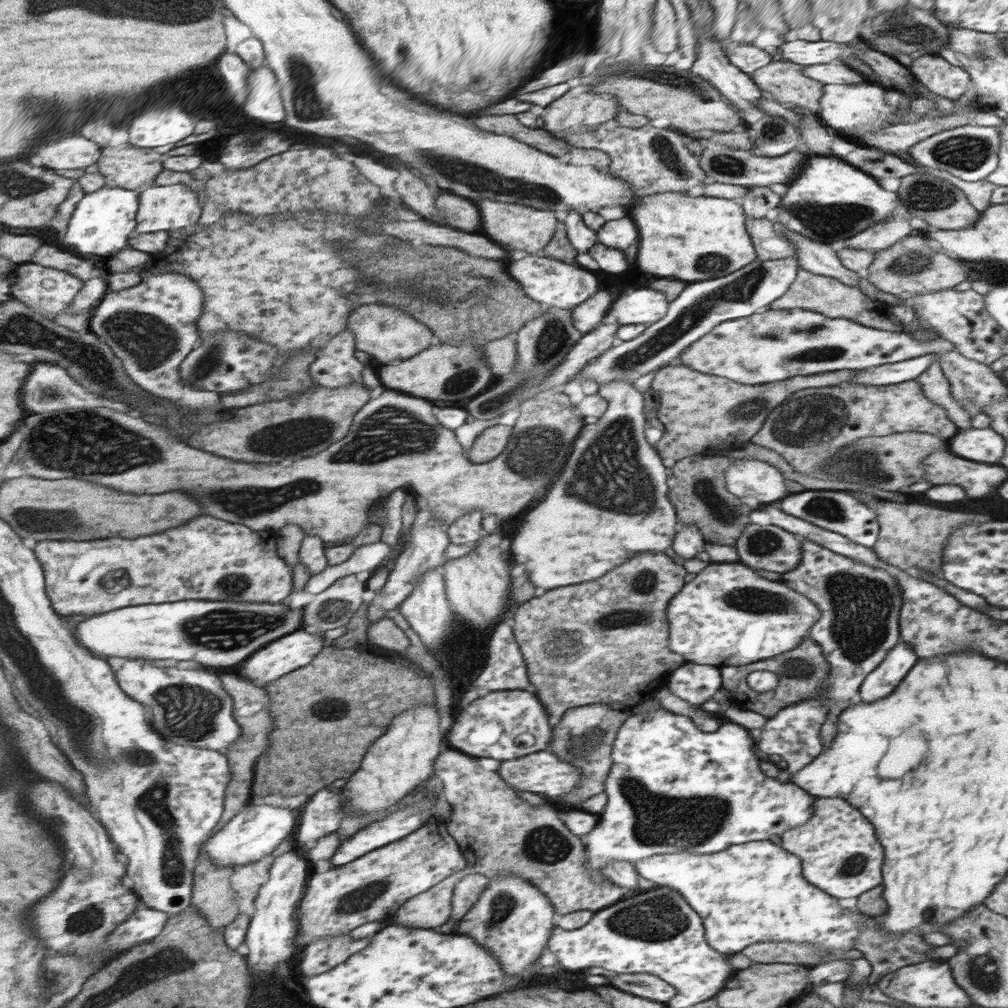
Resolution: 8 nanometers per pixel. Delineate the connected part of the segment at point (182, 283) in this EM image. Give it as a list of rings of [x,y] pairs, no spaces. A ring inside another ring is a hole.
[[[147,270],[141,274],[143,280],[139,286],[125,288],[118,292],[111,292],[105,296],[101,306],[89,314],[89,331],[95,333],[105,340],[112,348],[114,355],[121,358],[127,376],[141,386],[143,390],[151,392],[153,396],[169,398],[173,400],[179,412],[185,410],[197,410],[197,408],[209,408],[213,404],[221,402],[217,392],[195,391],[193,386],[186,386],[181,380],[181,365],[186,360],[189,352],[197,349],[201,338],[201,328],[197,326],[199,318],[203,316],[205,310],[205,294],[197,282],[191,280],[191,276],[185,274],[175,274],[171,270]]]

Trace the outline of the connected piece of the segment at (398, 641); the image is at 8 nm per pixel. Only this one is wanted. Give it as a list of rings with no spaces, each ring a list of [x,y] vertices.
[[[387,616],[379,618],[373,624],[367,624],[366,640],[369,645],[393,652],[405,651],[409,647],[407,636]]]

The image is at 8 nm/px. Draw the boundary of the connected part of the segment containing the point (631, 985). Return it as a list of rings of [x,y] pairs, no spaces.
[[[615,973],[609,984],[618,991],[664,1004],[675,997],[675,986],[659,980],[657,975]]]

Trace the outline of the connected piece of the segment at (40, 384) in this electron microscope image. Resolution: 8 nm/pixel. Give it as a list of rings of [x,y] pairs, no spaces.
[[[33,362],[33,370],[23,385],[22,408],[31,414],[45,414],[57,410],[87,410],[87,408],[103,408],[107,400],[99,394],[89,392],[87,387],[81,386],[77,379],[71,375],[67,363],[55,364],[49,362]]]

